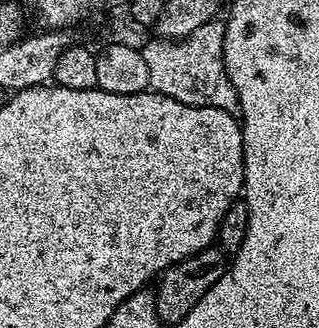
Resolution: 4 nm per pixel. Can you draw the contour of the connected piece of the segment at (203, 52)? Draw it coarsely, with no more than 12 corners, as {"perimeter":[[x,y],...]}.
{"perimeter":[[225,28],[141,47],[150,88],[239,113],[224,69]]}

